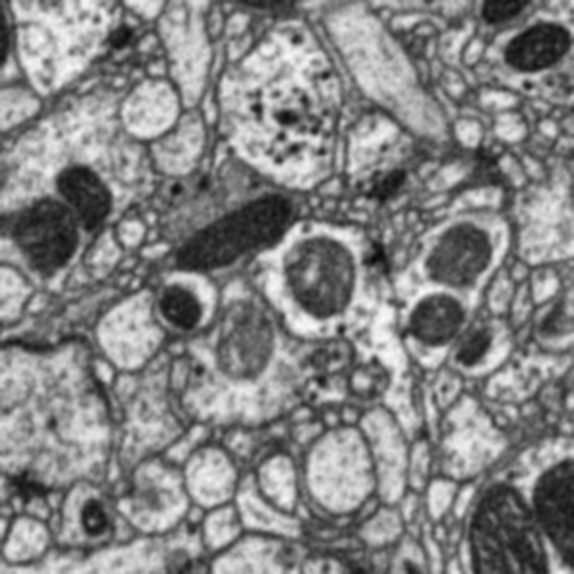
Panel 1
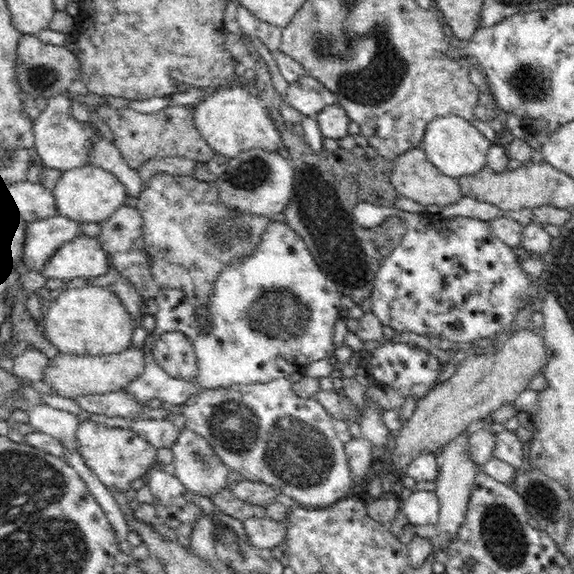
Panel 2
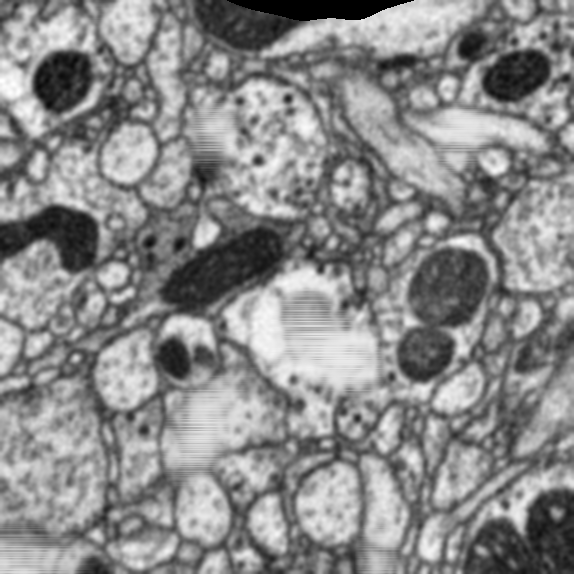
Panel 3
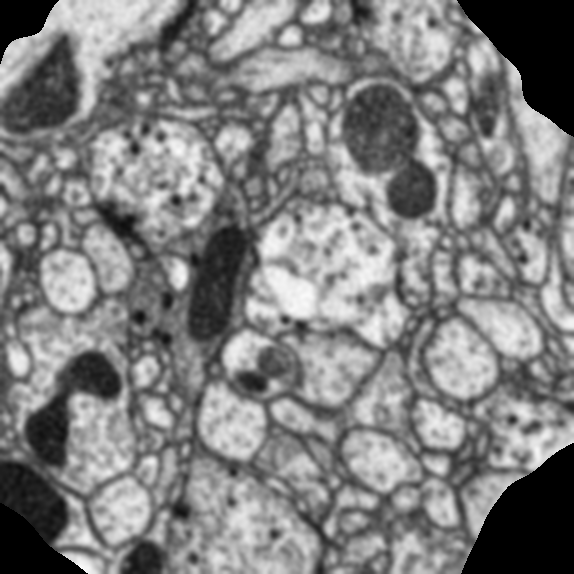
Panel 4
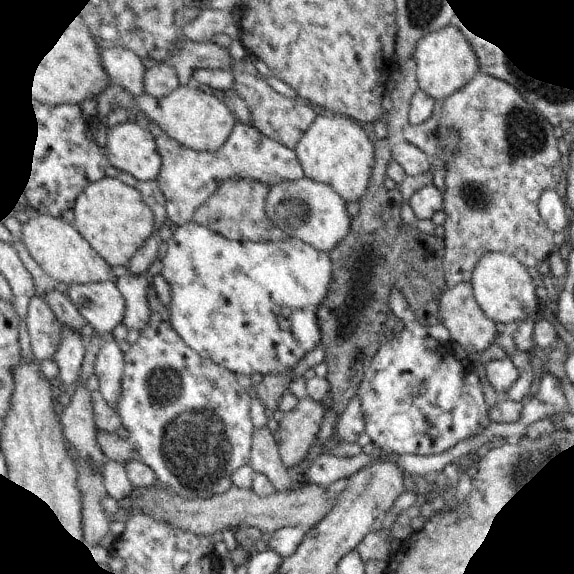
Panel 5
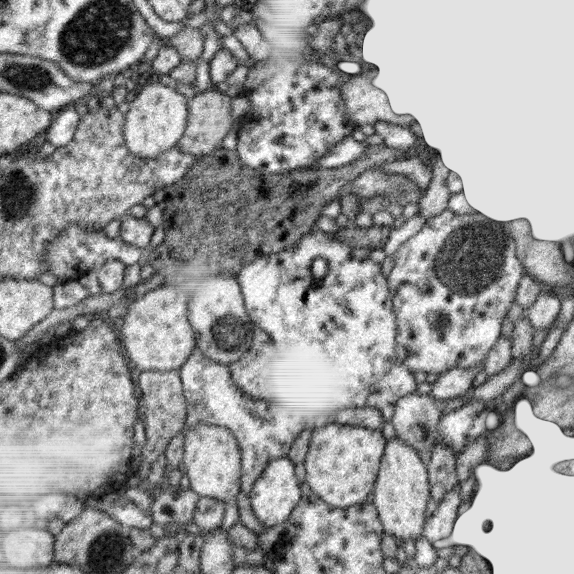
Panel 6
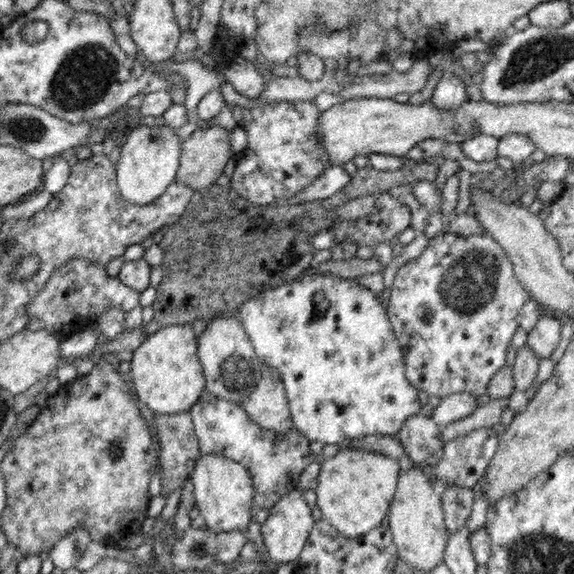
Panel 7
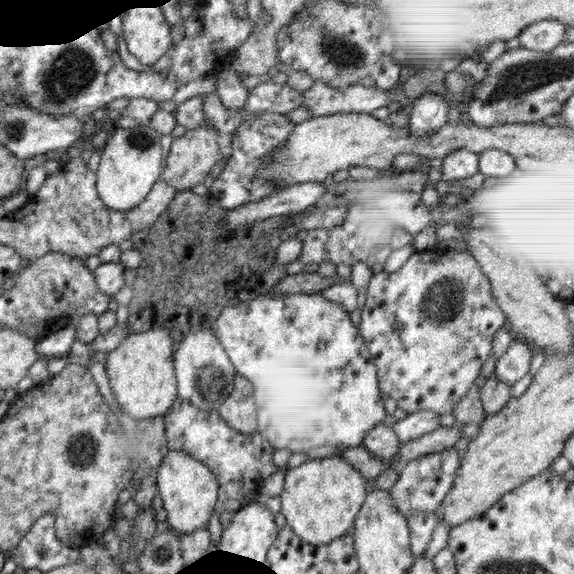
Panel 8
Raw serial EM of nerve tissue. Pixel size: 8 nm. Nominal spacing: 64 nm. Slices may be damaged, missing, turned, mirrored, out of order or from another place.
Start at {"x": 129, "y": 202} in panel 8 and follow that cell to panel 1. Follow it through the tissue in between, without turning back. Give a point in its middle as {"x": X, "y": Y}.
{"x": 152, "y": 108}

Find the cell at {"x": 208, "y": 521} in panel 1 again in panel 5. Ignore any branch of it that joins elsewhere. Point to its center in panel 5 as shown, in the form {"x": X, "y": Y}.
{"x": 125, "y": 70}

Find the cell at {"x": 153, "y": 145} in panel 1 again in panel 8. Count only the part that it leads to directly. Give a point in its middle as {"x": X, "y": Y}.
{"x": 195, "y": 153}

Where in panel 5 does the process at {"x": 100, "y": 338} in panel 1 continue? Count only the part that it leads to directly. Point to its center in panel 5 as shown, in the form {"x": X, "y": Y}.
{"x": 333, "y": 150}

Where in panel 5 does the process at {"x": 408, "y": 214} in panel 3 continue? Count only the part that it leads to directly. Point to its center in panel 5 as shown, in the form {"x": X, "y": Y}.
{"x": 295, "y": 434}

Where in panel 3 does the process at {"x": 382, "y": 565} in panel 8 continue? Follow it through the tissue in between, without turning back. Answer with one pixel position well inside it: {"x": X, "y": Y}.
{"x": 387, "y": 514}

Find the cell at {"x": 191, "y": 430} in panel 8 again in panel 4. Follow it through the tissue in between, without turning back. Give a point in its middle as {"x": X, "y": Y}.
{"x": 383, "y": 402}

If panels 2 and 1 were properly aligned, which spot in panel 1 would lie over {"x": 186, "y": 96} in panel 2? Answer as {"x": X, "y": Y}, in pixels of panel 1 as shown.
{"x": 110, "y": 381}

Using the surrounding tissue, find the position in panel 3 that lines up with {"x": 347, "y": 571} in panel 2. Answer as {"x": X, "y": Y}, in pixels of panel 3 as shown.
{"x": 560, "y": 229}

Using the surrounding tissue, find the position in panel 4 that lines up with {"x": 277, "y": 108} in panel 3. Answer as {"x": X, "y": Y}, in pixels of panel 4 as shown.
{"x": 130, "y": 139}

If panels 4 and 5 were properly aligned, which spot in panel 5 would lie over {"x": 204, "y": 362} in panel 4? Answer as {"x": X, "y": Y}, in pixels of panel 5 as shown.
{"x": 369, "y": 210}

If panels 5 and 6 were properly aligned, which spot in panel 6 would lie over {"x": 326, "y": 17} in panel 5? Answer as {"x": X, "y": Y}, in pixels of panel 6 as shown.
{"x": 51, "y": 424}

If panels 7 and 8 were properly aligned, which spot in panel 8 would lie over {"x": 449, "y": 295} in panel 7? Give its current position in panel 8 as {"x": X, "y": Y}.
{"x": 422, "y": 311}

